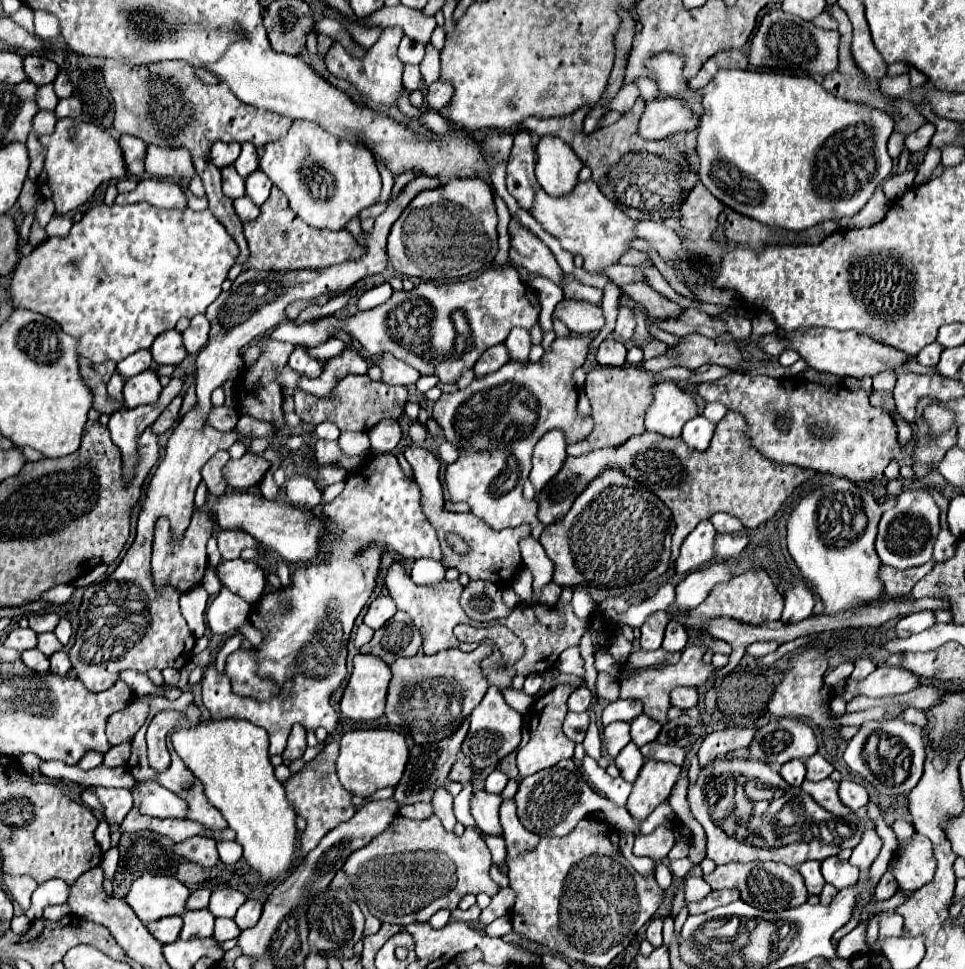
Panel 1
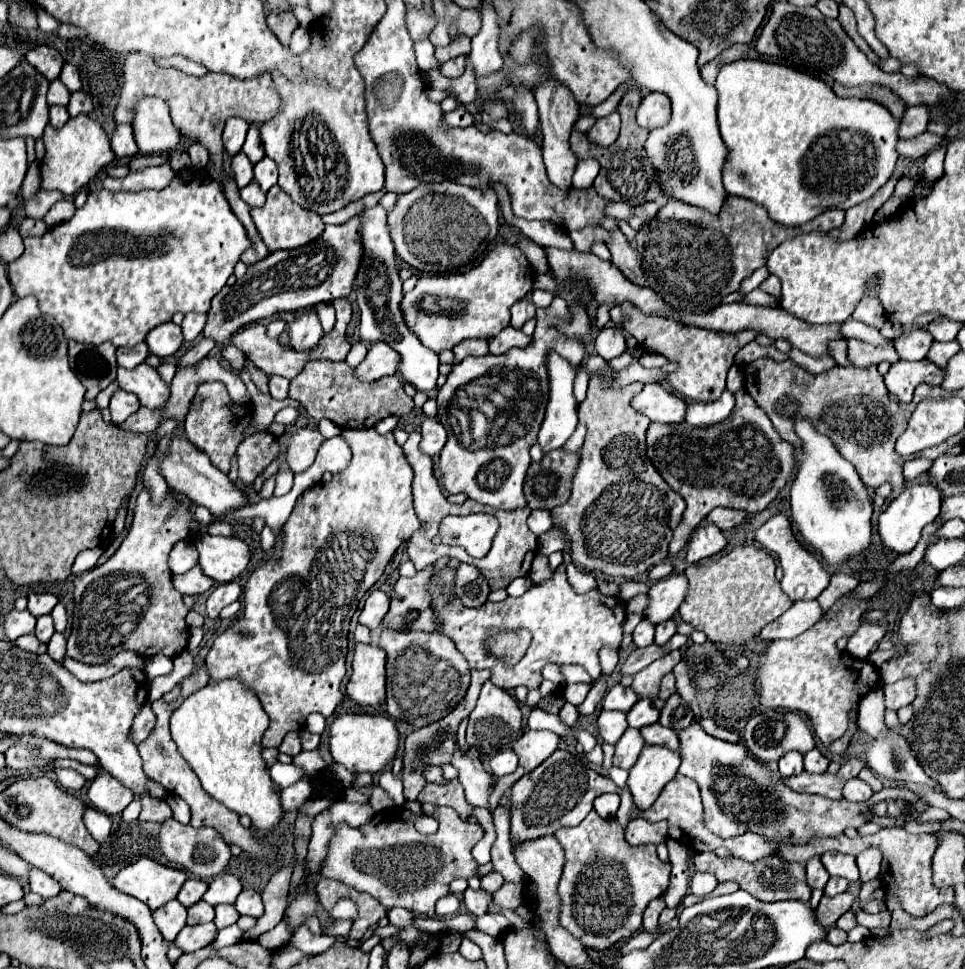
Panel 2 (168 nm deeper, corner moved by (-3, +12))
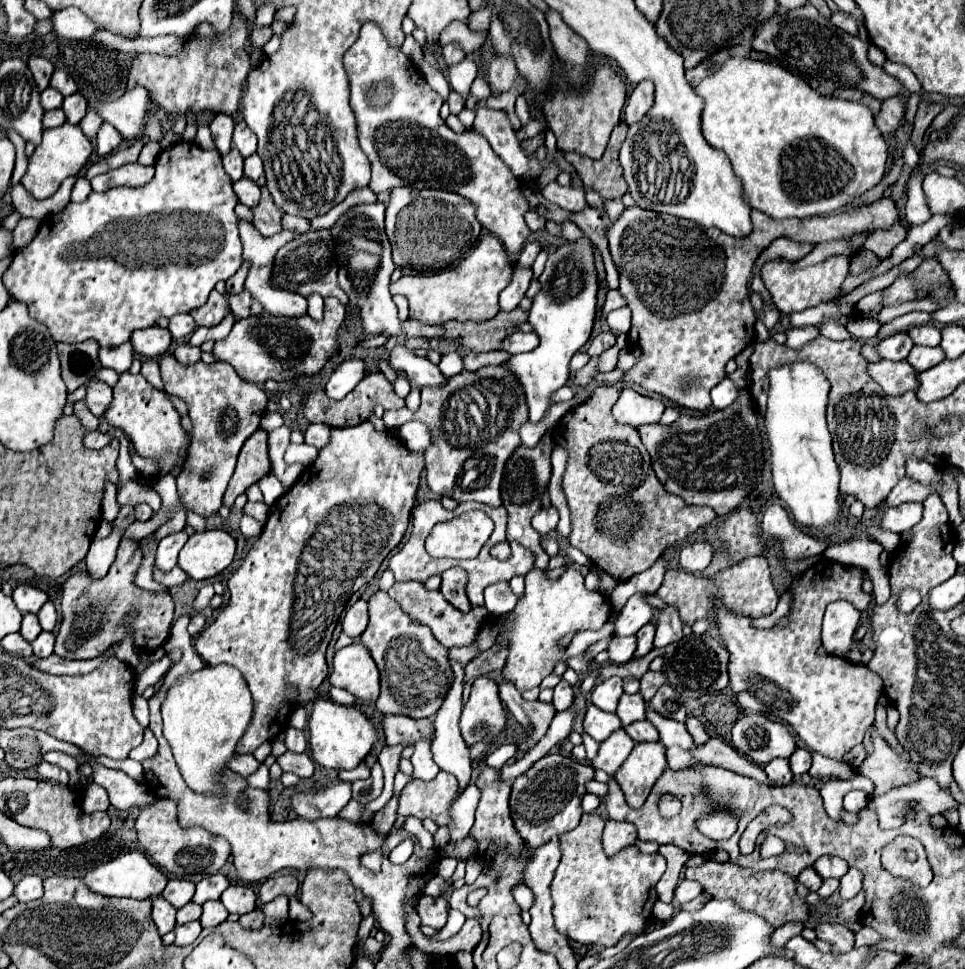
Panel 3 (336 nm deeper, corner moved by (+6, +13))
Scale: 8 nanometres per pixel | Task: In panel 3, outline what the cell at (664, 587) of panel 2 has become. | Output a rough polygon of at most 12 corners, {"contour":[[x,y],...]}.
{"contour":[[643,594],[627,600],[613,636],[633,636],[655,618]]}

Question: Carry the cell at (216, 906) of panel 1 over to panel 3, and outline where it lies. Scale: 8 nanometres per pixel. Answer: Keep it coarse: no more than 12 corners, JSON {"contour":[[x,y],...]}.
{"contour":[[213,874],[197,884],[193,902],[219,900],[229,880]]}

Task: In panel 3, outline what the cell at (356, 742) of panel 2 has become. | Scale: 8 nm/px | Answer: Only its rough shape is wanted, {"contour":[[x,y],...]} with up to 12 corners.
{"contour":[[313,700],[313,760],[355,768],[377,740],[353,706]]}

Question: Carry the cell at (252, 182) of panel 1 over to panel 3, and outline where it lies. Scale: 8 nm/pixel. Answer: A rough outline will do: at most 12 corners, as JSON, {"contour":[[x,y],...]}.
{"contour":[[257,154],[245,158],[245,176],[265,186],[263,162]]}

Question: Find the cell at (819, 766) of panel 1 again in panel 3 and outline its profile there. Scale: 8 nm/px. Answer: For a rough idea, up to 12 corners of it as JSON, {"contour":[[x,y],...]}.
{"contour":[[795,750],[789,758],[793,776],[809,772],[811,752]]}

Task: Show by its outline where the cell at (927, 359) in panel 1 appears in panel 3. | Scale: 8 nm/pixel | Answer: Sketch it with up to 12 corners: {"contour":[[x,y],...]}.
{"contour":[[907,332],[875,344],[885,360],[905,360],[913,344]]}

